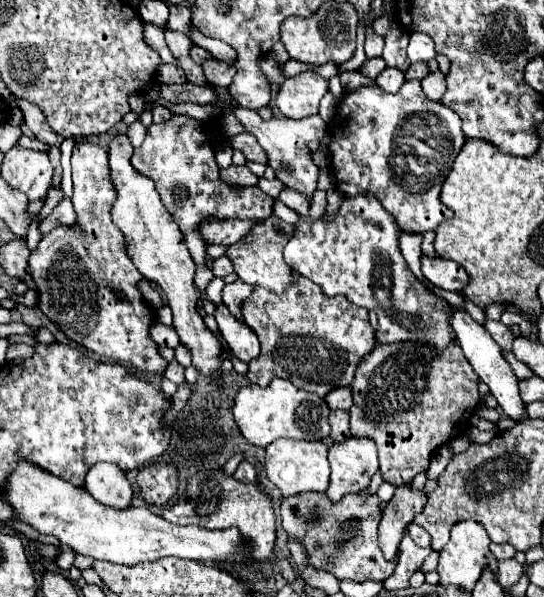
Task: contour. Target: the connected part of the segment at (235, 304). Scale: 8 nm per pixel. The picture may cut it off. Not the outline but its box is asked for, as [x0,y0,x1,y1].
[222,280,252,320]

